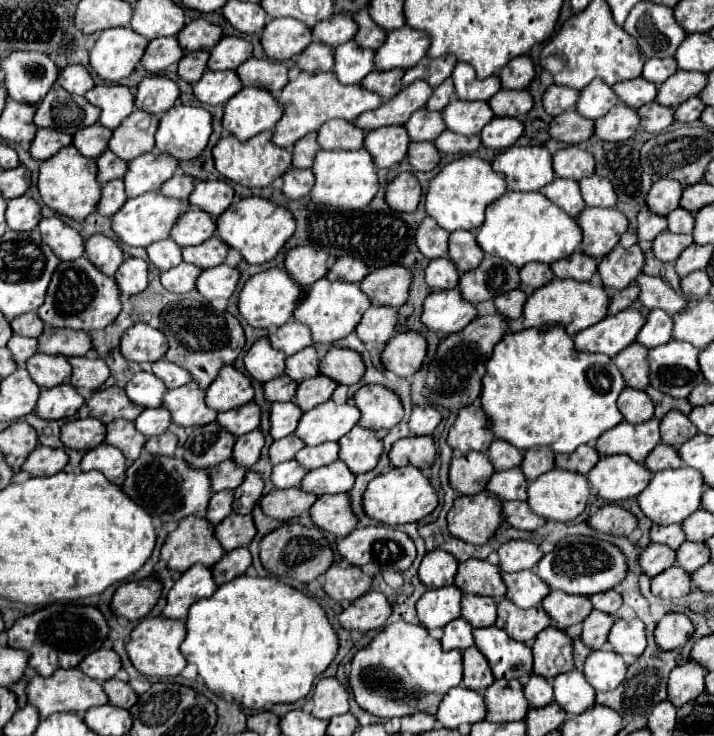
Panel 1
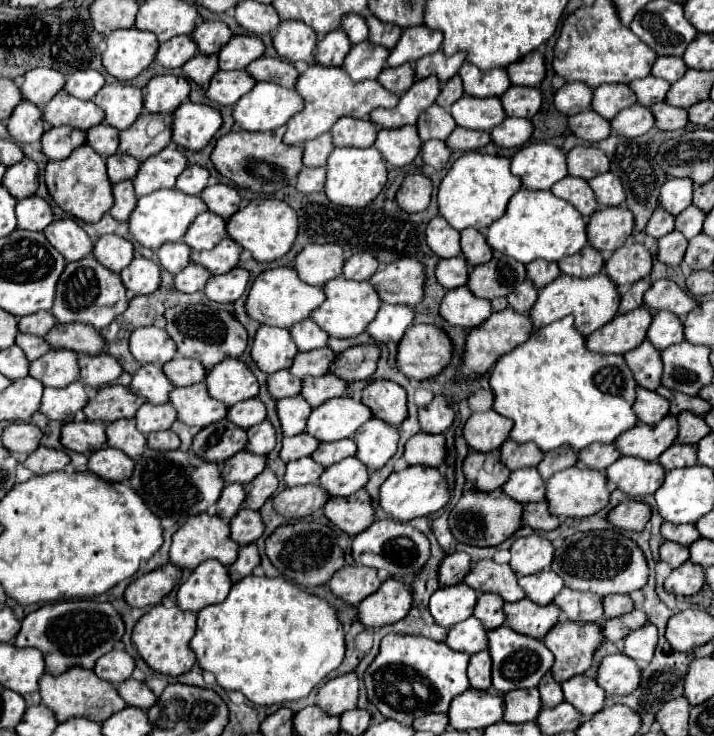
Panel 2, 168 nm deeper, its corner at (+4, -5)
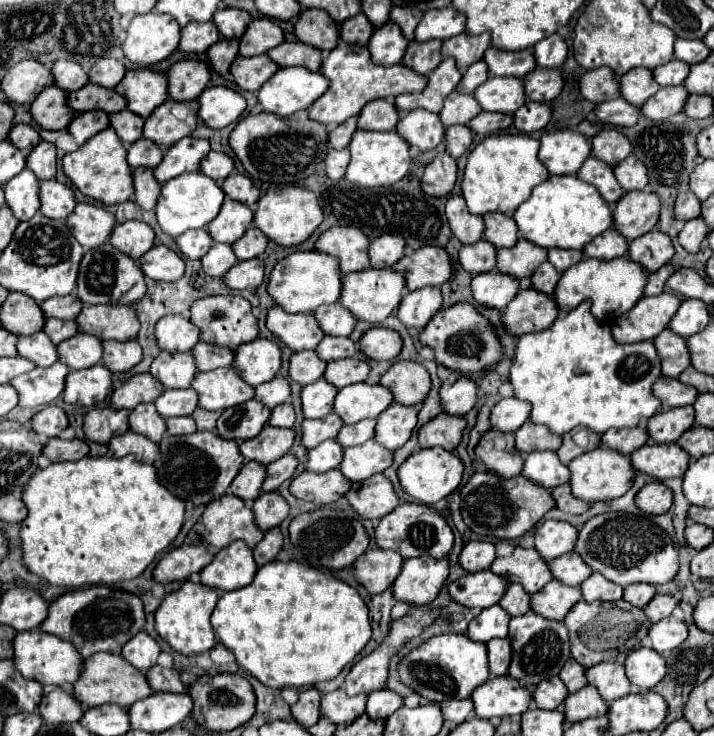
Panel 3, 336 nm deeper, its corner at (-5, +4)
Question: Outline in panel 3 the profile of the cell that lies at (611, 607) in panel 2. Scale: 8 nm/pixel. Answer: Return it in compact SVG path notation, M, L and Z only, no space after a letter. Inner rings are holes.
M631 584L625 588L623 598L633 606L643 608L643 606L647 606L647 602L651 602L655 592L657 592L657 588L653 584Z

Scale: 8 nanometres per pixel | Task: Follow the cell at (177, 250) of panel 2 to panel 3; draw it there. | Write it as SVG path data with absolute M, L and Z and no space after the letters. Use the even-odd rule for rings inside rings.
M187 230L185 234L181 234L177 238L177 244L185 258L199 260L211 248L213 238L211 238L211 234L207 234L207 230Z

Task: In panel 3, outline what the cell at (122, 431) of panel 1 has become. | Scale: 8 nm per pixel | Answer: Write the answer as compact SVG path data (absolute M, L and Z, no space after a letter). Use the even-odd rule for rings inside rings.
M153 402L139 404L131 412L131 416L129 416L129 424L131 424L131 430L133 432L143 434L143 436L151 438L153 442L159 442L163 438L163 434L167 432L167 424L159 416L159 412L155 410L155 404Z

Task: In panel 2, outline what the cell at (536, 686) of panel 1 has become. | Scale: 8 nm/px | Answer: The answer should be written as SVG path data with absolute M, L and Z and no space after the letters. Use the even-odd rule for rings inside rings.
M546 673L546 675L540 679L538 691L540 691L540 699L542 699L542 705L544 705L544 707L556 707L558 703L564 701L564 699L562 699L560 683L556 683L550 673Z

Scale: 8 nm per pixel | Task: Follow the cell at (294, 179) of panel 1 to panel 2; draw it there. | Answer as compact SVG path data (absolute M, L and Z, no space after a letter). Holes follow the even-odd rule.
M304 167L304 169L298 173L296 189L298 189L302 195L314 193L314 191L322 191L324 179L326 179L326 169L324 169L324 167L316 167L316 169Z

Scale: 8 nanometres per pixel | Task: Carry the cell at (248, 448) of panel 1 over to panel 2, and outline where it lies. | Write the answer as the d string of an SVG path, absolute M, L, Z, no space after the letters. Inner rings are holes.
M262 421L254 427L248 429L248 443L246 443L246 451L250 453L258 453L258 455L268 455L276 445L276 435L274 435L274 427L270 425L270 421Z

